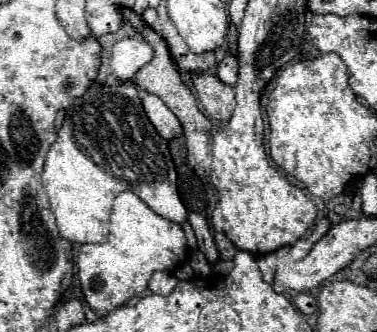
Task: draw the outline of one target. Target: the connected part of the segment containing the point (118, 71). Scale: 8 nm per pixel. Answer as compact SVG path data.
M122 38L112 46L110 68L122 82L126 82L132 80L134 74L152 60L152 56L154 50L144 42L144 38Z

